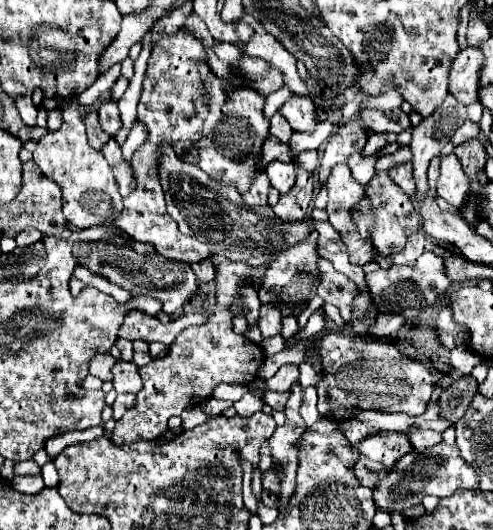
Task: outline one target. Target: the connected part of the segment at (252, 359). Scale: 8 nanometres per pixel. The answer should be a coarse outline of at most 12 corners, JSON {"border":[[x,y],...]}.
{"border":[[217,266],[215,312],[139,368],[113,444],[155,440],[219,382],[247,386],[263,350],[233,332],[253,266]]}

